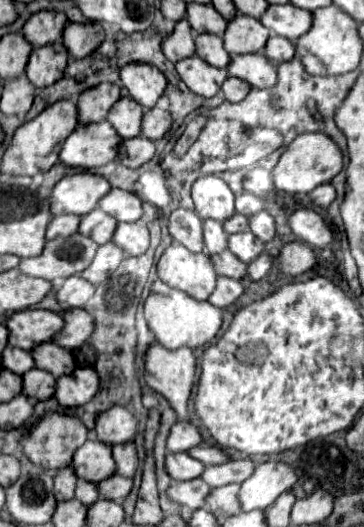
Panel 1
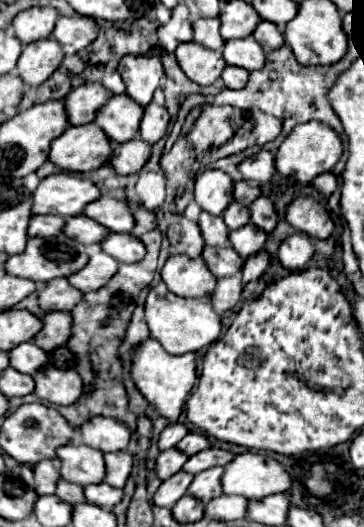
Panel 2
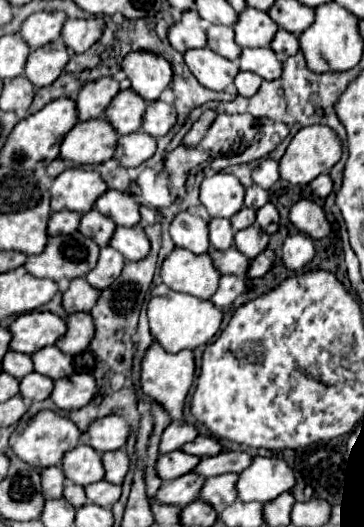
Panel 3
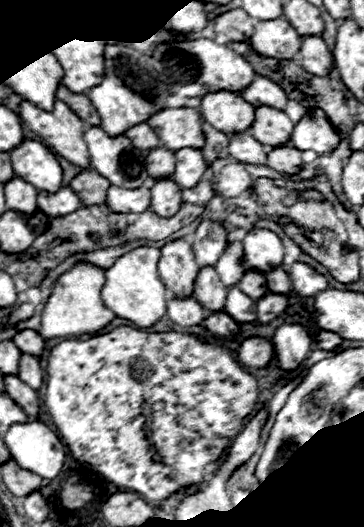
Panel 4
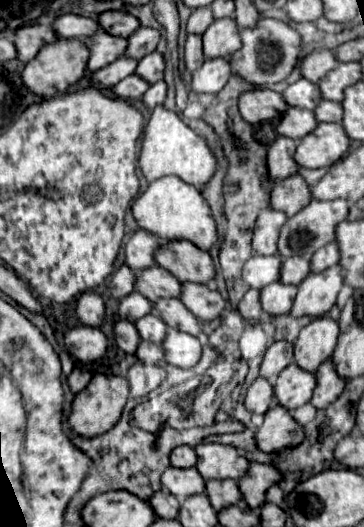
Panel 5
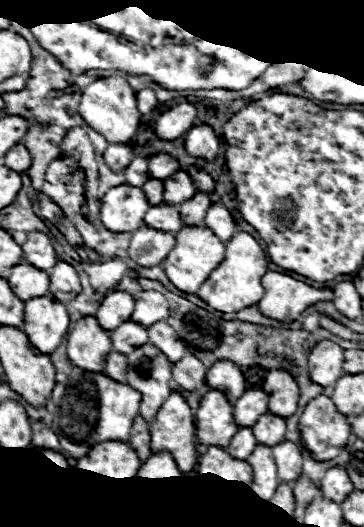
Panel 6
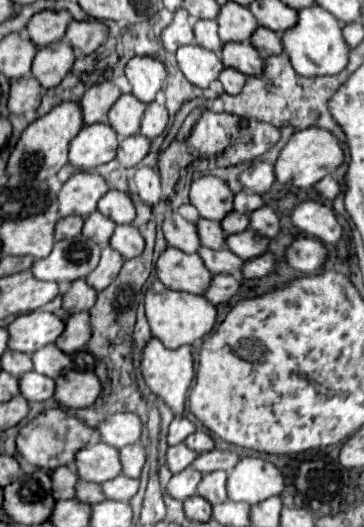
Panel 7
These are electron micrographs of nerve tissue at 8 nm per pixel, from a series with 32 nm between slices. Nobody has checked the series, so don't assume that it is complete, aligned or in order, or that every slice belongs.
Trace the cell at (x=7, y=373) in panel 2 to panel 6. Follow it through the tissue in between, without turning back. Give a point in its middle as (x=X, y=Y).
(x=269, y=429)

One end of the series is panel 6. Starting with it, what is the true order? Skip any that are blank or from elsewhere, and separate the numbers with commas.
6, 1, 3, 7, 2, 4, 5

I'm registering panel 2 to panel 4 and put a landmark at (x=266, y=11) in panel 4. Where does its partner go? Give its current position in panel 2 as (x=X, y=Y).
(x=9, y=55)

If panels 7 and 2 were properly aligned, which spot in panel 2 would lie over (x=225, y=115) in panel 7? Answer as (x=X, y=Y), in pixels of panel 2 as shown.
(x=229, y=110)

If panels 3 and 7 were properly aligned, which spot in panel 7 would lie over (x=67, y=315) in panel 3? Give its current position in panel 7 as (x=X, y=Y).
(x=69, y=316)

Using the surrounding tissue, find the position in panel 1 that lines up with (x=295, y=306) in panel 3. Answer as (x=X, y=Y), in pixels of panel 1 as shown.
(x=291, y=308)

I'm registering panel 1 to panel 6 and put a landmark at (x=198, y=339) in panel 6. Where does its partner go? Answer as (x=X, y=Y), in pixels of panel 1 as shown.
(x=114, y=292)

